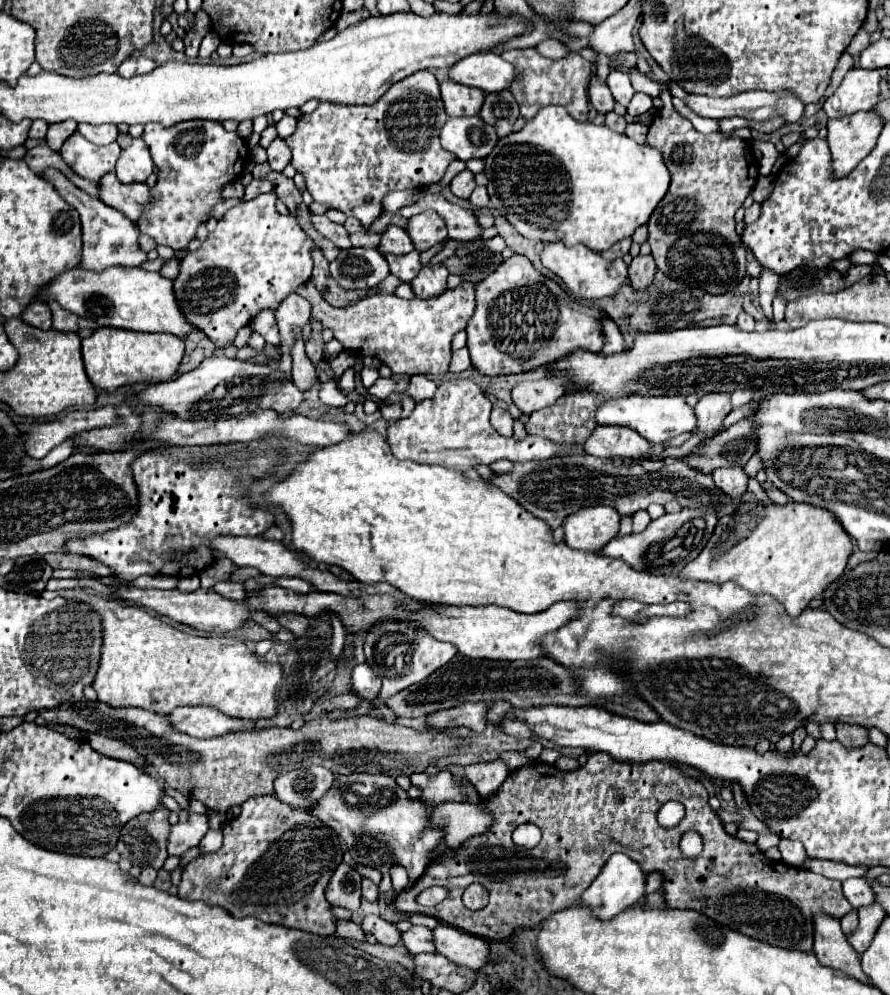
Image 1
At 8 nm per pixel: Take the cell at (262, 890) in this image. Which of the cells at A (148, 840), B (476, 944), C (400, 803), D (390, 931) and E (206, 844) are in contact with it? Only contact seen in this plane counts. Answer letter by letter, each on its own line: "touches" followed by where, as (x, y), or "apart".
A: apart
B: apart
C: touches (328, 826)
D: apart
E: touches (218, 848)

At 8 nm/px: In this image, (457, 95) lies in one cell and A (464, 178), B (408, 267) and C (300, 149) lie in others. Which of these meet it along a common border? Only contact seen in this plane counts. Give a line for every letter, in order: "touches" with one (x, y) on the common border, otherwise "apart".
A: apart
B: apart
C: touches (442, 102)

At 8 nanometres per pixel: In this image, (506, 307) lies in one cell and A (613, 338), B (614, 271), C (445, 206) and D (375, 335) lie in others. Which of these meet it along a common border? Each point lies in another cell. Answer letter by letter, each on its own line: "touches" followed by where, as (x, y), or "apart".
A: touches (603, 333)
B: touches (569, 293)
C: apart
D: touches (474, 306)

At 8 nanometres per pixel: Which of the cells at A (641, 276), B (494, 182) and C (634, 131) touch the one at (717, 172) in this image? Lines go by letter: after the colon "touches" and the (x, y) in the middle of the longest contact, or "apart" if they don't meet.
A: touches (654, 261)
B: touches (669, 176)
C: touches (646, 134)

